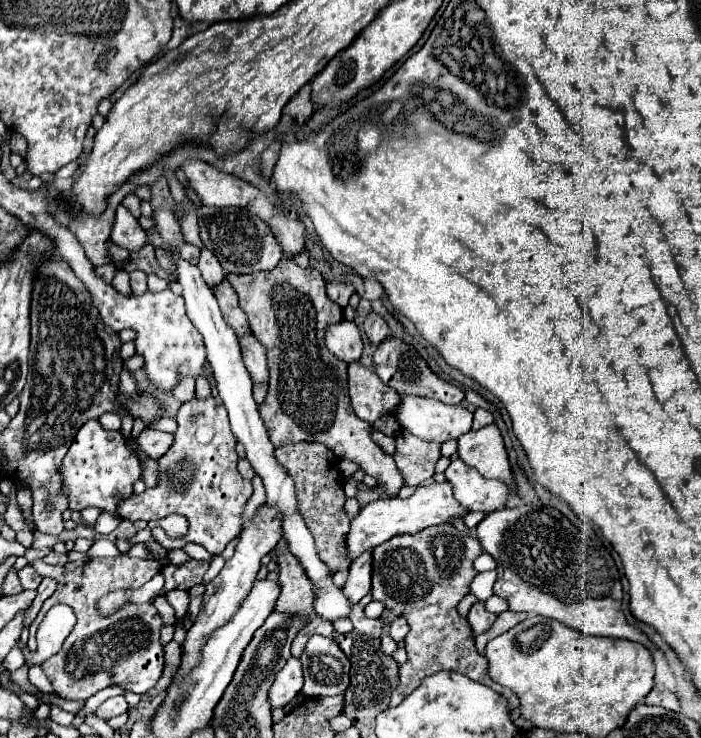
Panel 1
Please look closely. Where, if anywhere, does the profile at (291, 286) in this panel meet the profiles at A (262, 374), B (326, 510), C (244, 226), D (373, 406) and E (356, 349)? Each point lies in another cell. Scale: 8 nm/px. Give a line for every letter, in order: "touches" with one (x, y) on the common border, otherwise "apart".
A: touches (265, 353)
B: touches (311, 441)
C: touches (256, 271)
D: touches (349, 399)
E: touches (328, 348)

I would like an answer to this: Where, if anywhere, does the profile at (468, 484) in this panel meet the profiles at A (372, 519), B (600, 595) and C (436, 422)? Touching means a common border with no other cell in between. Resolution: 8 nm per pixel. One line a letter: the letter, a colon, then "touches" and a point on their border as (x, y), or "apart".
A: touches (457, 498)
B: touches (498, 509)
C: apart

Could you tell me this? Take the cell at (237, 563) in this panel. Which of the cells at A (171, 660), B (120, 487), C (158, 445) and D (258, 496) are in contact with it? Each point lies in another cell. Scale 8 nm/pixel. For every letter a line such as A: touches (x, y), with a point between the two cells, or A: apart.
A: touches (180, 662)
B: apart
C: apart
D: touches (254, 511)

